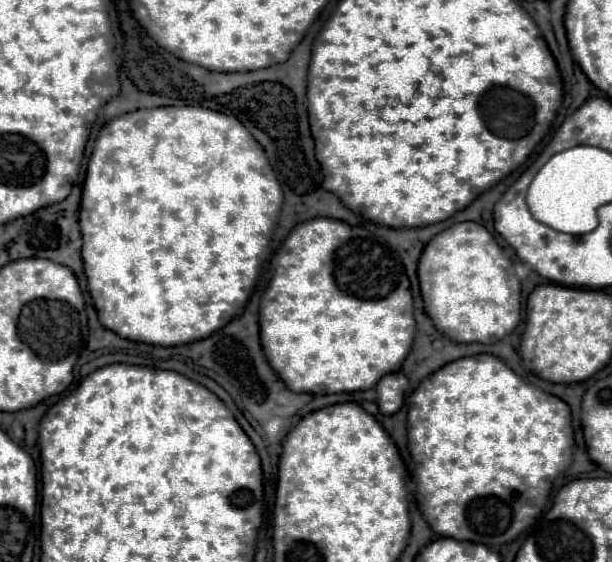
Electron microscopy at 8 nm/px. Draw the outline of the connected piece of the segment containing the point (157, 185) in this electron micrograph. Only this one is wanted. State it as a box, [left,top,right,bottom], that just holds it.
[79,107,282,345]

